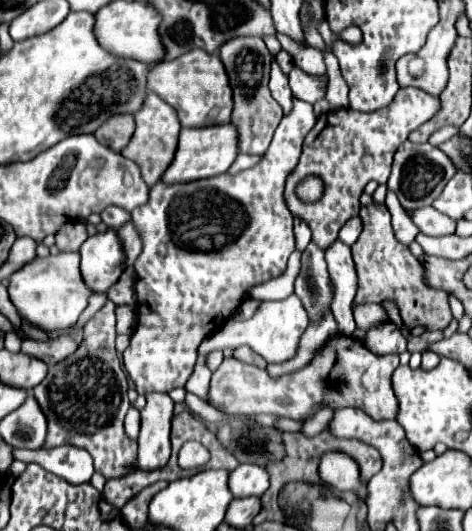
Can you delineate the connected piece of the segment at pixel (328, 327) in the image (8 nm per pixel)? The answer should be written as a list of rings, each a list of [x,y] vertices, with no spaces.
[[[328,308],[318,320],[308,324],[306,332],[300,338],[296,356],[286,360],[286,362],[280,362],[280,364],[268,364],[268,368],[266,368],[268,374],[282,376],[282,374],[300,370],[302,366],[306,366],[306,362],[310,362],[310,358],[314,356],[314,350],[318,346],[322,346],[322,342],[326,342],[326,338],[330,338],[330,334],[334,334],[334,332],[338,332],[338,326],[336,326],[336,320],[332,316],[332,310]]]

